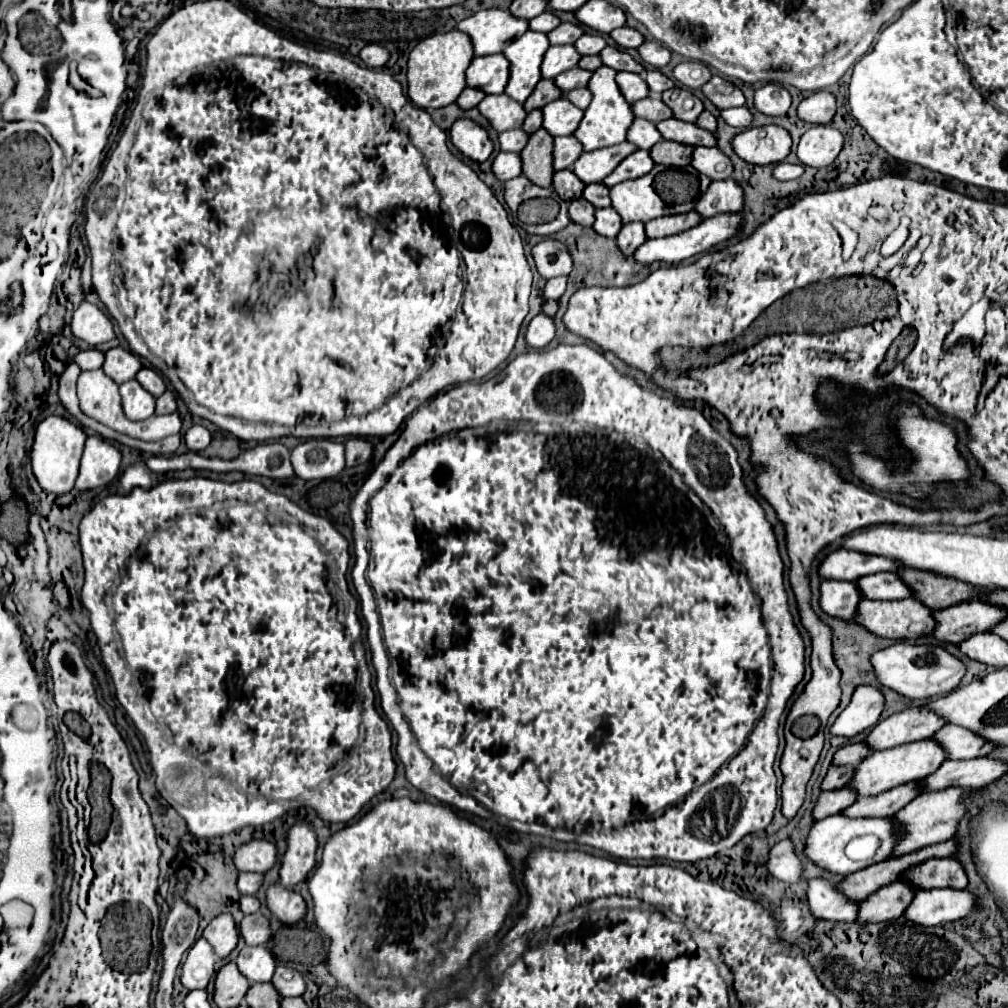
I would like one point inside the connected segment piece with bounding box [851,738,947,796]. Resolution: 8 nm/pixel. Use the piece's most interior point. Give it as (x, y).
(883, 769)

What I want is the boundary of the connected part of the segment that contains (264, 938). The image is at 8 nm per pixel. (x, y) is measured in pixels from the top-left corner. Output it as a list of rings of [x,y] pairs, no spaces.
[[[255,912],[255,914],[247,914],[241,924],[239,924],[239,930],[241,930],[241,936],[245,938],[245,942],[249,946],[259,946],[259,944],[267,944],[273,936],[271,932],[271,924],[269,920],[261,914],[261,912]]]

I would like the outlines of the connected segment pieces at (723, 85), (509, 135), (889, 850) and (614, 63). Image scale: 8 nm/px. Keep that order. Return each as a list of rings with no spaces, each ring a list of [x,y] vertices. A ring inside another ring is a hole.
[[[713,76],[705,86],[701,86],[701,92],[719,108],[735,108],[735,106],[745,106],[745,96],[743,92],[733,86],[729,80],[721,76]]]
[[[523,128],[507,130],[499,136],[499,142],[501,142],[503,152],[521,152],[525,148],[525,144],[529,142],[529,134]]]
[[[835,814],[835,816],[827,816],[827,818],[823,818],[823,820],[819,820],[819,822],[813,824],[813,828],[809,832],[809,838],[807,838],[805,854],[813,862],[817,862],[819,866],[823,866],[825,870],[847,876],[847,874],[853,874],[857,870],[863,870],[863,868],[867,868],[871,864],[877,864],[877,862],[887,860],[893,854],[893,850],[895,850],[895,844],[897,844],[899,834],[903,834],[903,828],[899,826],[899,822],[895,822],[895,818],[849,818],[845,814]],[[863,834],[875,834],[875,836],[881,838],[883,844],[879,846],[875,858],[871,858],[871,860],[863,860],[863,862],[849,860],[845,856],[847,842],[853,840],[853,838],[857,838],[857,836],[863,836]]]
[[[607,46],[607,48],[603,48],[603,54],[599,54],[599,56],[603,58],[603,64],[611,66],[611,68],[617,70],[617,72],[621,72],[621,70],[625,70],[625,72],[635,72],[635,74],[645,72],[645,66],[639,64],[639,62],[635,62],[633,56],[627,54],[627,52],[623,52],[623,50],[617,50],[617,48]]]

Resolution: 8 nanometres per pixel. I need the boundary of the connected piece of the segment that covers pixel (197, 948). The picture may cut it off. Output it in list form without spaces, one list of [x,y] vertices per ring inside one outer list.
[[[199,938],[195,946],[189,950],[189,956],[183,964],[183,972],[181,972],[183,986],[189,990],[205,988],[215,974],[213,966],[215,966],[213,948],[205,938]]]

